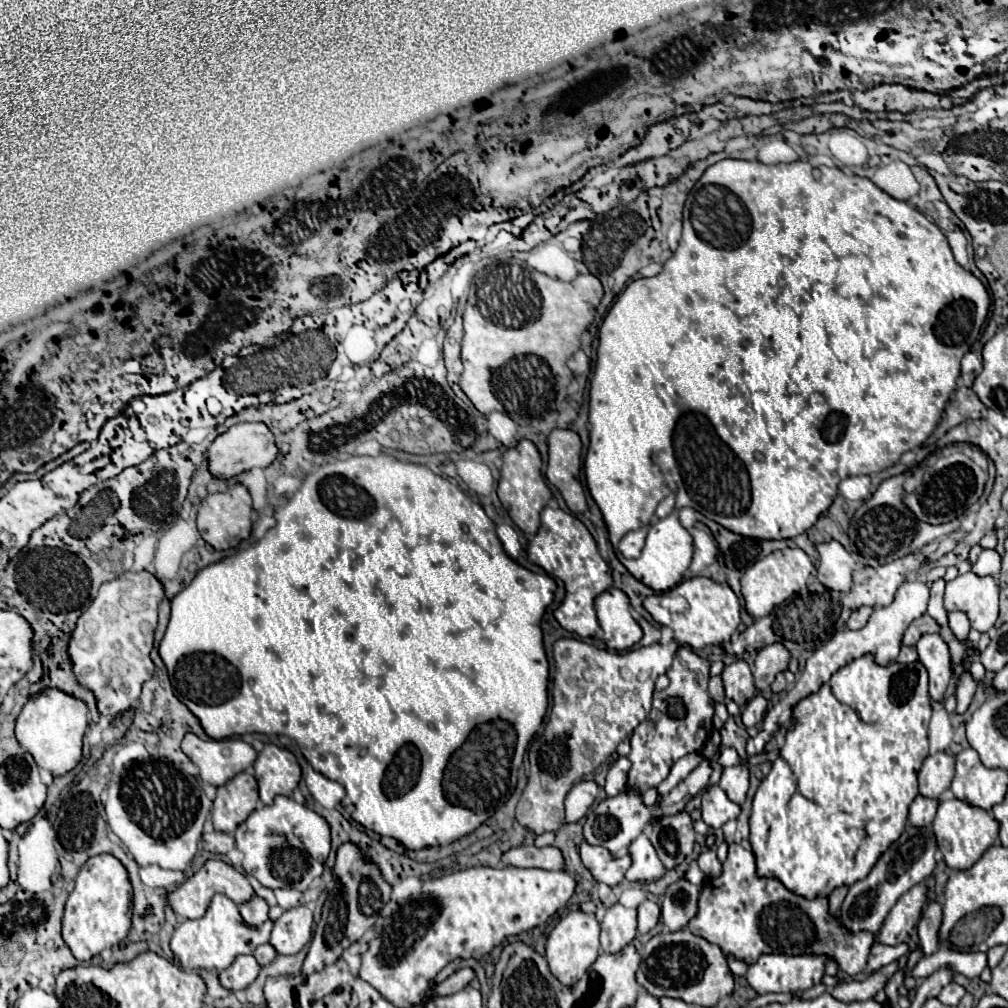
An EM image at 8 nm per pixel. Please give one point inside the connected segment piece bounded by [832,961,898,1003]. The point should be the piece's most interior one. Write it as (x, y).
(857, 990)

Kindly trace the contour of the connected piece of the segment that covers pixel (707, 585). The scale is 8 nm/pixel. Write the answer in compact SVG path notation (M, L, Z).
M692 577L682 581L674 589L668 591L670 597L684 597L688 601L688 609L684 613L670 613L662 607L662 595L650 595L644 599L644 609L654 617L656 623L674 629L676 641L680 645L688 645L692 649L702 649L706 645L718 645L730 641L732 633L737 632L740 621L740 601L728 585L720 585L708 577Z

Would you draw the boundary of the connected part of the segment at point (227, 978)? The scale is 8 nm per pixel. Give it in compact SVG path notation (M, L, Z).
M238 955L234 963L220 973L220 983L230 991L246 989L256 979L258 969L260 965L256 963L254 955Z

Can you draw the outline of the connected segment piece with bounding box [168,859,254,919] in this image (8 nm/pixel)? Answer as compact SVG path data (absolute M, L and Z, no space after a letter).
M208 859L192 877L188 877L182 885L178 885L172 893L168 893L168 905L174 909L176 915L182 915L186 919L200 919L206 913L214 893L224 893L234 903L244 903L248 901L248 897L254 895L254 889L250 887L246 875L238 873L232 865L218 859Z

